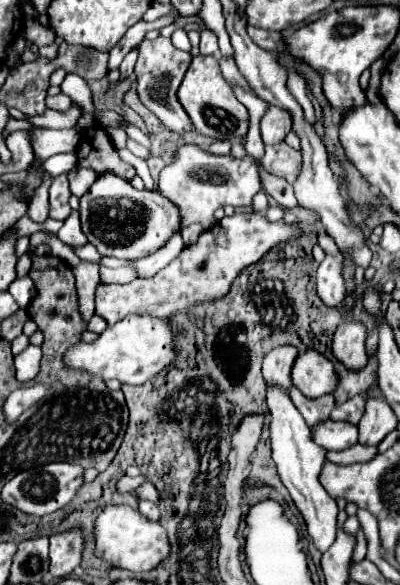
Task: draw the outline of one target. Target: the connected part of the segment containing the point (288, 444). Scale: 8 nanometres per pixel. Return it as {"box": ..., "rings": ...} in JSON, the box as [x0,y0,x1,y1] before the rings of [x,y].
{"box":[266,384,338,552],"rings":[[[268,384],[266,400],[268,400],[270,416],[272,416],[270,442],[272,442],[272,458],[276,462],[278,476],[280,476],[282,484],[286,486],[286,490],[290,492],[296,508],[302,512],[306,526],[308,526],[308,534],[314,538],[316,548],[320,552],[326,552],[336,538],[336,514],[338,514],[336,502],[328,496],[328,492],[324,492],[324,488],[318,482],[318,472],[320,472],[322,464],[326,462],[326,458],[324,458],[326,450],[320,448],[318,444],[312,444],[310,428],[306,426],[304,418],[292,404],[288,390]]]}

